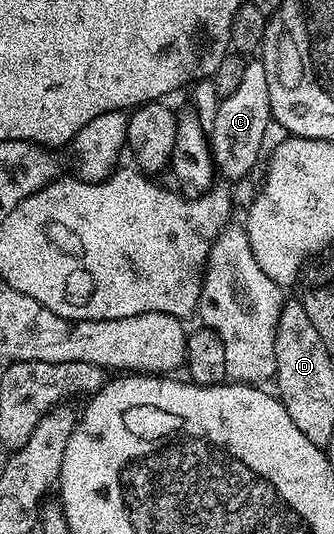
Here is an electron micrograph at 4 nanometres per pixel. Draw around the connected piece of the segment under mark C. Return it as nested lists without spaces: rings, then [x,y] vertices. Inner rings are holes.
[[[263,60],[248,61],[242,84],[234,95],[221,100],[214,119],[210,122],[212,159],[221,174],[228,177],[244,177],[260,161],[260,148],[272,121],[270,86],[266,83],[266,67]]]

